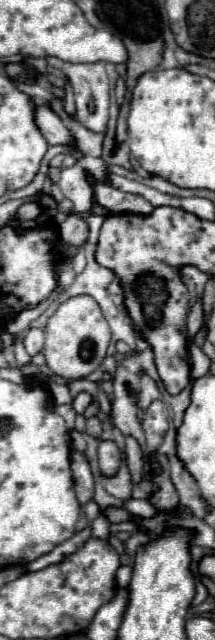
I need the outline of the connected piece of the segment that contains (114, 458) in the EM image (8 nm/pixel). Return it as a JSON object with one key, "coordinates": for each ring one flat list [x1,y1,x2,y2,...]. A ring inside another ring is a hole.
{"coordinates":[[101,441,99,443,99,469,105,477,113,477,119,469,121,453,119,447,113,441]]}

